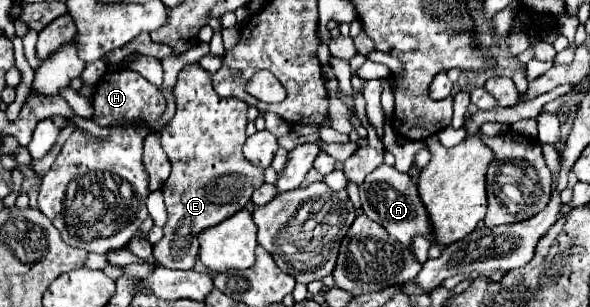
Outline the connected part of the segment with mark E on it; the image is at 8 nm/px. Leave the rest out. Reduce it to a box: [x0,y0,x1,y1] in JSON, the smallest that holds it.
[154,62,264,270]

